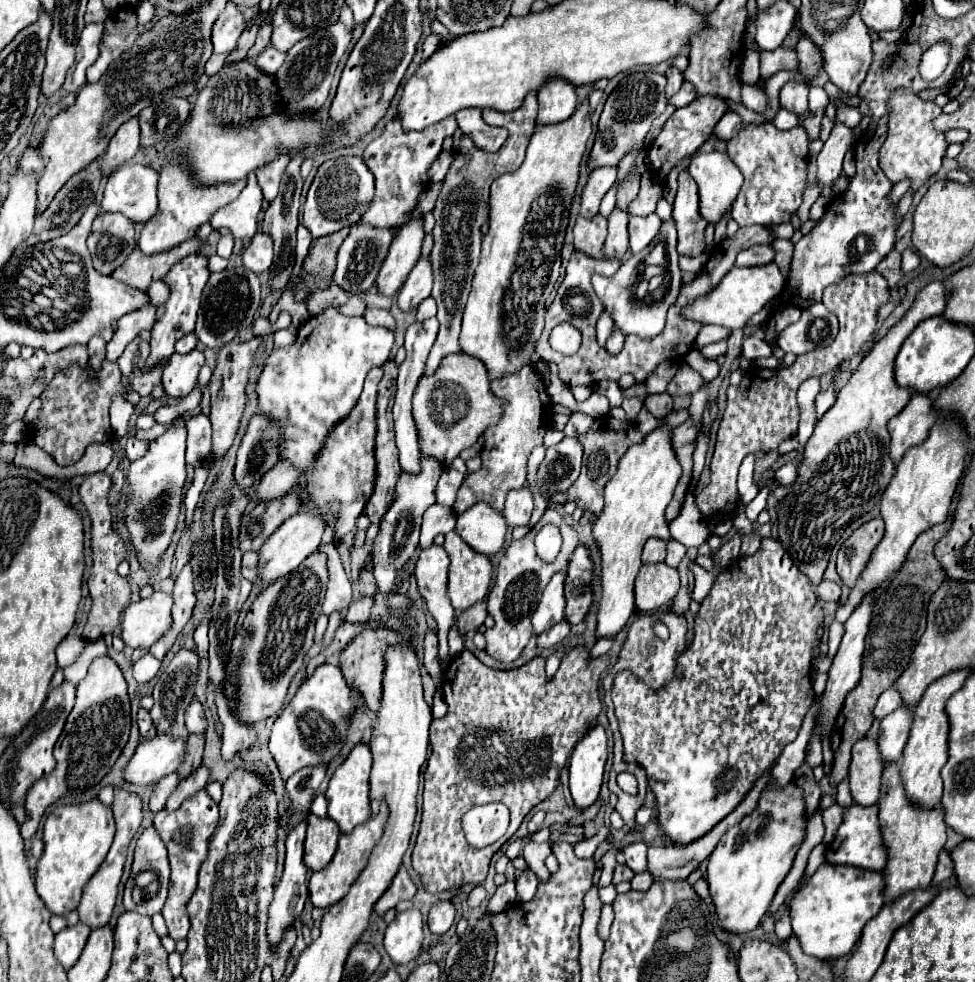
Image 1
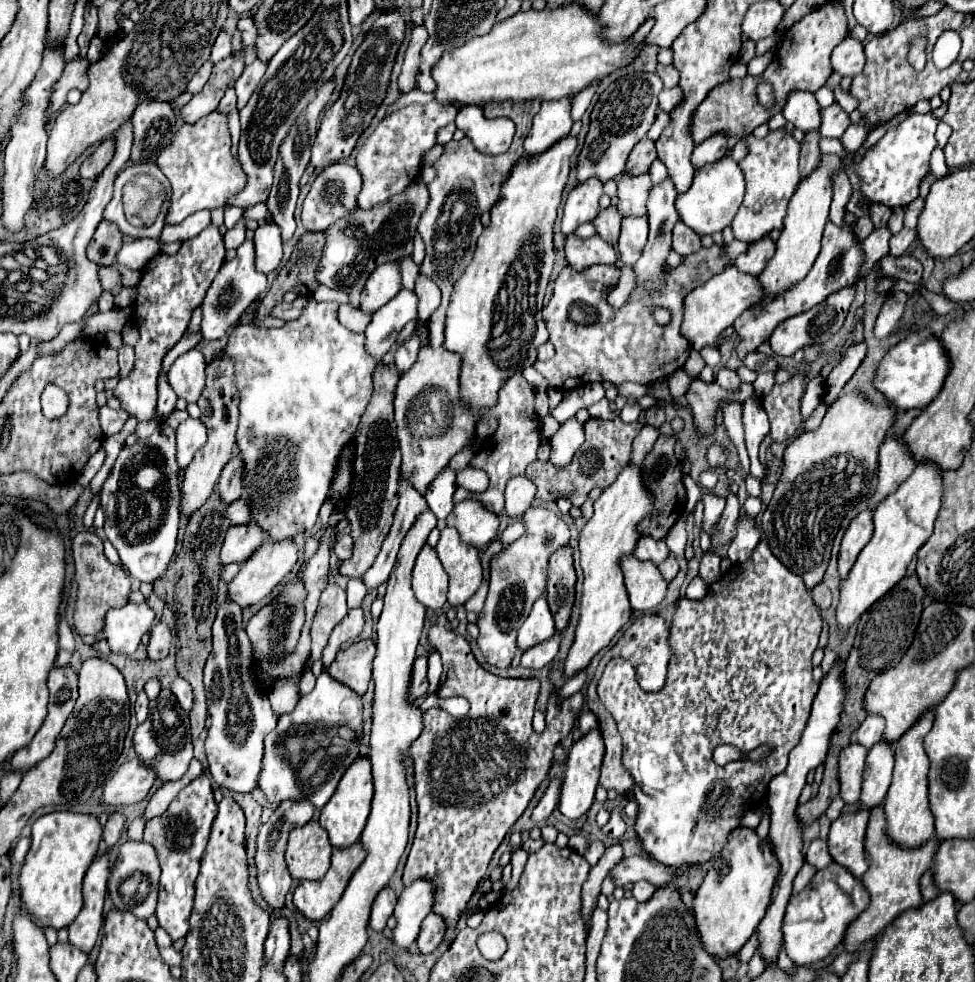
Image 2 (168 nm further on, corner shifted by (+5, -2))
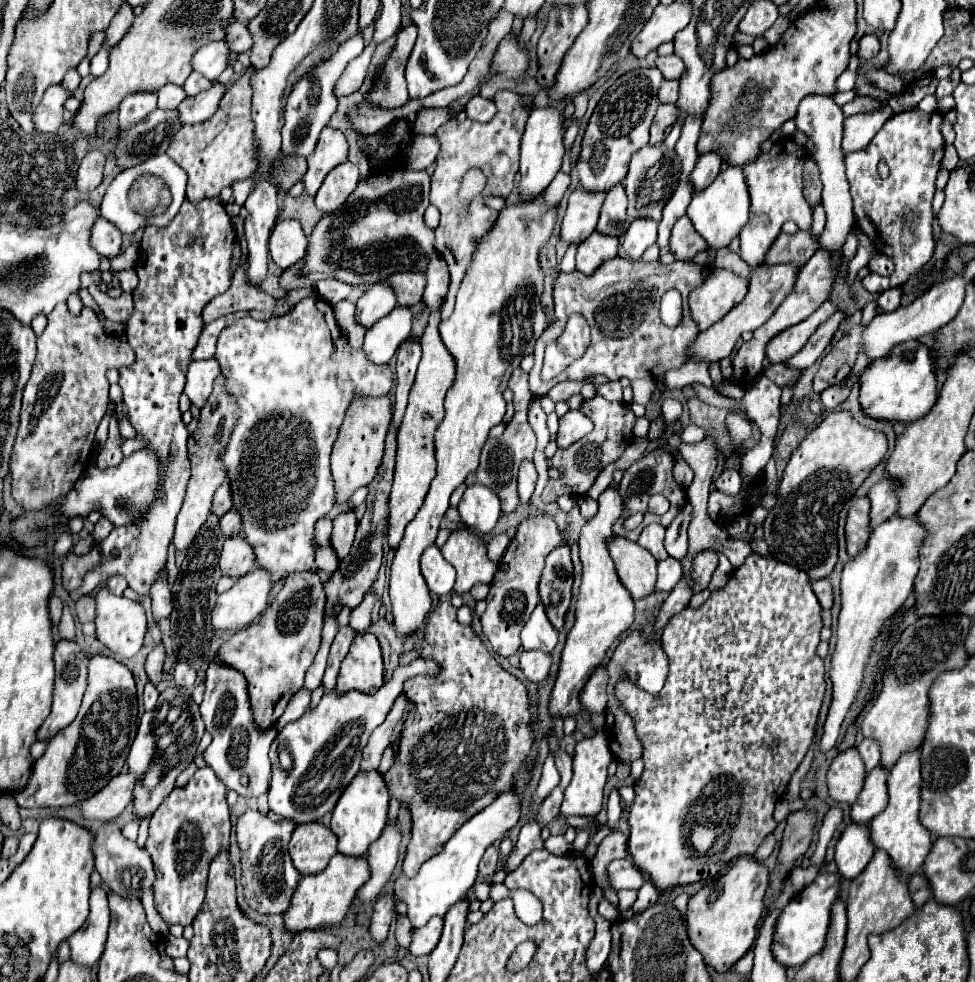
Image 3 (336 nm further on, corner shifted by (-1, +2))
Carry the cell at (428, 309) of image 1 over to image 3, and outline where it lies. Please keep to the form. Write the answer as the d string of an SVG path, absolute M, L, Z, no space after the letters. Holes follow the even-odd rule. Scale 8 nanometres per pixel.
M441 254L431 258L425 278L427 278L427 286L423 294L423 304L429 306L429 310L435 310L437 306L441 306L447 294L447 286L449 286L449 272L447 272L445 260L441 260Z

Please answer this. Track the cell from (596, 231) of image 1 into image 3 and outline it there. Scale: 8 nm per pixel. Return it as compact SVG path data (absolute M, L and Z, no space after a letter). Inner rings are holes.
M593 232L577 248L577 270L587 276L593 274L605 260L617 256L617 248L619 248L619 240L615 236Z

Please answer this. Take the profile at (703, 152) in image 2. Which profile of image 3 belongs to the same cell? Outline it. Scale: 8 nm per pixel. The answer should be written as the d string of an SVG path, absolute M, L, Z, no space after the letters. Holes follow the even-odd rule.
M707 152L703 156L699 156L695 170L689 174L689 182L693 184L693 192L697 190L705 190L719 174L721 168L721 156L715 152Z

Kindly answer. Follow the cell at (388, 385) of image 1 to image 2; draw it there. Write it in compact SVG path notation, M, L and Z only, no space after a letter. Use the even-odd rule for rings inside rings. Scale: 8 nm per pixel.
M377 364L373 372L373 396L359 422L359 432L355 434L355 480L353 496L347 508L347 518L351 522L351 536L355 540L353 556L341 562L339 572L353 578L361 578L367 568L371 568L379 548L391 530L391 520L397 508L397 482L399 482L399 442L395 436L393 420L393 400L399 382L399 370L395 364Z

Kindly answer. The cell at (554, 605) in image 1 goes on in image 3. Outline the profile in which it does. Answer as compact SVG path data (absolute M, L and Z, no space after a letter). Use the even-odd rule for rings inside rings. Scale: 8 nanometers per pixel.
M541 604L533 610L529 622L525 624L521 632L521 644L523 644L523 650L541 650L547 654L555 648L557 630L549 624Z

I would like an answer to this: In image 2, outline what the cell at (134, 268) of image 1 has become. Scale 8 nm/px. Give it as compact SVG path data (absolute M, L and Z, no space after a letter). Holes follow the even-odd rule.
M103 266L103 268L99 268L99 280L101 280L103 288L107 292L111 292L113 296L119 296L119 292L123 290L123 276L121 276L117 266Z

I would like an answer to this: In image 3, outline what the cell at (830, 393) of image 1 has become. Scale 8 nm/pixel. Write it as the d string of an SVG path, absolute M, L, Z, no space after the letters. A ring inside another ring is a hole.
M895 288L895 290L891 290L891 292L883 292L883 294L879 294L877 306L879 306L883 312L897 310L899 304L901 304L901 288Z

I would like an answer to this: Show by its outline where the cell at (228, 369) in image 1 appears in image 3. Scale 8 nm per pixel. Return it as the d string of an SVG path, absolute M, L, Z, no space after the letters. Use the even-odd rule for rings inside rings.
M219 376L213 388L213 394L209 396L207 404L201 408L201 420L197 430L189 436L189 460L191 460L191 478L187 484L187 494L185 494L185 502L181 506L181 512L177 516L177 526L175 526L175 550L183 552L191 546L191 542L195 540L197 532L201 530L201 526L205 524L209 512L211 512L211 498L215 494L215 490L225 482L225 468L221 464L227 440L231 436L233 424L235 424L235 416L237 416L237 404L233 402L233 396L229 396L225 392L225 378Z

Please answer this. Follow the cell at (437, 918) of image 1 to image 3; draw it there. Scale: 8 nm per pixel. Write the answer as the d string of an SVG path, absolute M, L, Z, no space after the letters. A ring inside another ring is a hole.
M439 916L429 920L429 924L425 924L423 928L417 928L413 932L413 940L411 940L409 952L413 956L431 954L431 950L437 946L437 942L441 938L441 930L443 930L443 918L439 918Z

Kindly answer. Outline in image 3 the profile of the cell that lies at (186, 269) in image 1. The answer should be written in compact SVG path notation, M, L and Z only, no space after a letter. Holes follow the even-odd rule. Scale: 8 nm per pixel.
M185 198L169 226L145 226L143 230L141 256L135 264L139 284L133 290L133 320L125 322L125 338L135 350L137 360L119 370L119 386L135 434L147 438L145 448L161 460L161 482L157 484L157 500L153 500L141 520L115 526L111 534L99 542L101 564L89 570L83 584L71 592L73 602L99 588L113 574L123 576L137 596L149 596L151 584L155 584L165 568L167 548L173 540L175 520L191 470L187 458L189 432L179 412L179 396L185 388L185 362L191 362L197 336L201 336L205 328L201 318L203 308L211 298L227 292L231 286L233 244L235 232L231 218L217 198L205 198L197 204Z

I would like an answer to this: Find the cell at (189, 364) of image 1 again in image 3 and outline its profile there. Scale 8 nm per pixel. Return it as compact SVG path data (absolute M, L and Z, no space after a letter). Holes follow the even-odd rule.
M215 358L199 360L199 362L195 360L189 364L185 394L189 396L193 406L201 408L205 404L205 400L209 398L209 394L213 390L213 382L219 374L221 374L221 368L219 368Z

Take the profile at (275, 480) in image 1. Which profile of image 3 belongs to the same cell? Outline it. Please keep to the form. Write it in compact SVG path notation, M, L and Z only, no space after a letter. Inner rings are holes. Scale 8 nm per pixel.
M229 510L221 520L219 520L219 530L223 538L229 536L239 536L241 534L241 518L237 514L237 510Z

